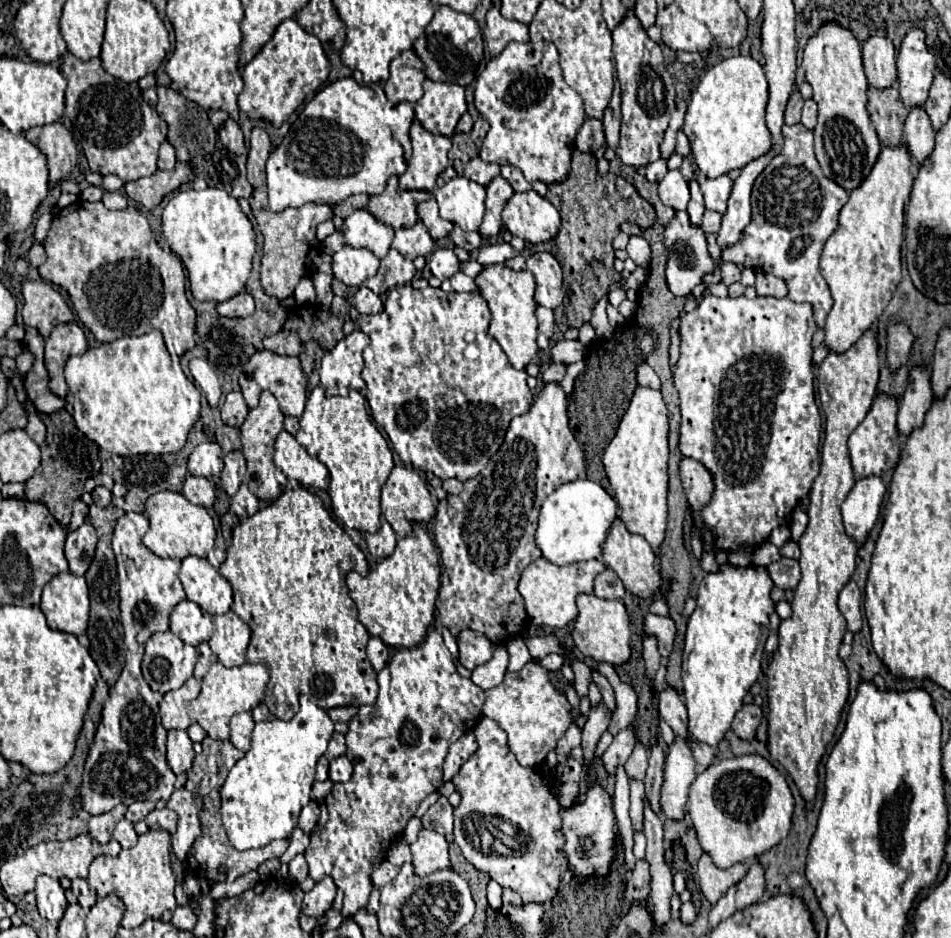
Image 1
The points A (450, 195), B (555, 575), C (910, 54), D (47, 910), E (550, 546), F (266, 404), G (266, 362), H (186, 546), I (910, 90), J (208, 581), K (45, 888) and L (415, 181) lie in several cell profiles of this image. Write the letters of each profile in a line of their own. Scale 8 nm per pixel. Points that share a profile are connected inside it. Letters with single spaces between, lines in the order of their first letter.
A
B
C I
D K
E
F
G
H
J
L

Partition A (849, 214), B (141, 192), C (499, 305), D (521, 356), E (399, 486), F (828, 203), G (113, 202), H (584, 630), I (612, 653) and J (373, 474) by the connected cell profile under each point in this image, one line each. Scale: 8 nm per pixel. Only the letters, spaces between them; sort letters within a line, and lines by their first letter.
A
B
C D
E
F
G
H I
J

